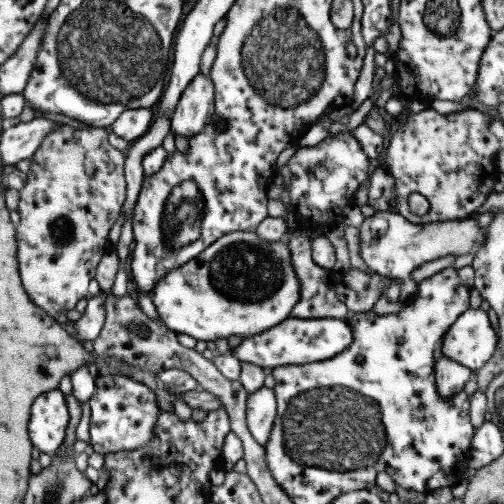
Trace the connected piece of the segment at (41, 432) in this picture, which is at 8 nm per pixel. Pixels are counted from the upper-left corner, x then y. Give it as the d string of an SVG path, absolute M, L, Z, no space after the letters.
M55 389L36 398L32 404L28 433L42 454L54 455L64 441L70 425L66 396Z

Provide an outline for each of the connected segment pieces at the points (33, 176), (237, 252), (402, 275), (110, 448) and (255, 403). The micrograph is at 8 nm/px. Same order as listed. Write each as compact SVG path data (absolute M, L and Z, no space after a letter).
M62 124L51 130L41 142L41 145L30 159L30 169L27 172L25 185L19 190L20 201L17 211L20 213L20 222L15 227L17 232L17 259L21 276L21 283L31 301L39 306L48 316L56 317L57 314L66 313L72 310L82 300L88 297L88 284L95 278L98 263L106 253L105 248L108 244L108 232L114 226L114 222L119 217L120 207L123 206L127 197L127 182L125 181L125 157L122 151L112 147L108 143L109 129L104 127L87 126L82 129L75 129L71 126Z
M254 231L229 232L186 264L172 269L157 282L152 300L159 318L170 329L196 340L218 340L229 336L250 338L284 322L300 300L301 284L294 272L289 245L263 241Z
M375 212L374 216L366 217L359 226L359 256L368 265L370 272L386 278L402 279L397 300L400 303L404 301L404 296L412 296L412 292L416 291L417 283L412 280L411 272L421 264L448 254L475 254L485 241L485 229L478 225L477 219L470 217L417 225L400 213Z
M97 373L95 378L96 391L90 402L90 442L93 450L106 455L111 452L138 450L146 446L154 437L156 421L161 409L157 402L156 394L143 383L124 375Z
M262 386L249 394L246 402L246 423L250 435L264 446L270 440L277 415L277 401L272 389Z

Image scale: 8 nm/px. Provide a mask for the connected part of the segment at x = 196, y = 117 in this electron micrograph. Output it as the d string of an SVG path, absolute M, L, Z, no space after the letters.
M198 73L180 95L171 116L175 137L192 138L211 122L215 114L215 88L210 75Z

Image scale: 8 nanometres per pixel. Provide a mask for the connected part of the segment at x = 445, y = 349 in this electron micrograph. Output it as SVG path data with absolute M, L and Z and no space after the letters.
M480 307L463 312L448 327L442 339L442 357L460 362L470 371L478 371L492 359L499 344L488 313Z

